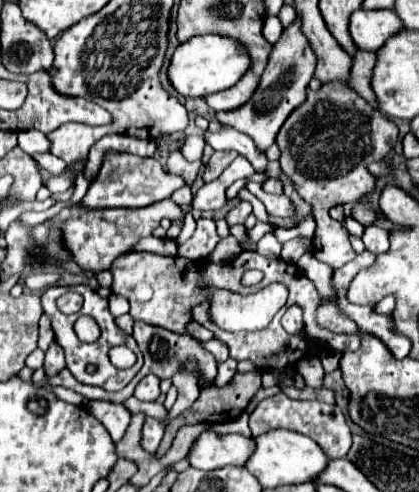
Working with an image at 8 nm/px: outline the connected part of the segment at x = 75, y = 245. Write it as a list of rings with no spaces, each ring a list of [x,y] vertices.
[[[170,199],[152,203],[152,205],[140,207],[140,209],[122,209],[122,207],[118,207],[118,209],[86,209],[82,203],[76,203],[76,205],[62,209],[50,221],[36,225],[32,229],[32,239],[38,245],[46,245],[48,237],[50,237],[50,229],[60,229],[62,247],[72,253],[74,261],[82,269],[92,269],[94,273],[98,273],[98,271],[110,269],[112,261],[118,255],[130,251],[136,241],[152,235],[152,229],[156,229],[160,225],[160,219],[164,219],[164,217],[168,217],[170,221],[184,220],[182,209]]]

